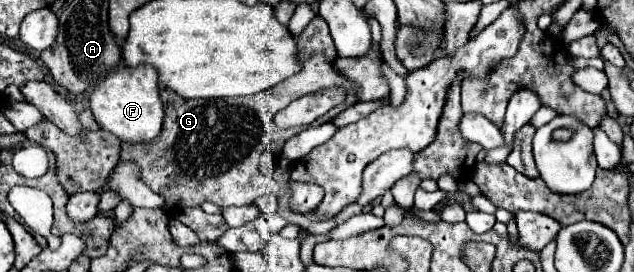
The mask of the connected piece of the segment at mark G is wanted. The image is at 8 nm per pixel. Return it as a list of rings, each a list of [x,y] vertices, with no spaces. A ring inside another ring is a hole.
[[[315,16],[309,26],[303,30],[301,38],[297,40],[297,48],[299,48],[299,62],[301,62],[301,70],[297,74],[293,74],[291,78],[283,80],[281,84],[259,92],[255,96],[245,96],[245,98],[219,98],[219,100],[185,100],[181,96],[177,96],[173,90],[163,88],[161,90],[161,100],[163,100],[163,108],[165,108],[165,120],[163,120],[163,134],[157,142],[153,142],[151,146],[133,146],[133,144],[123,144],[121,146],[121,160],[133,160],[141,166],[141,178],[145,180],[145,184],[157,192],[163,198],[163,210],[167,214],[175,214],[179,210],[191,208],[191,206],[199,206],[201,202],[213,202],[219,208],[229,208],[229,206],[245,206],[245,204],[253,204],[259,196],[263,194],[275,194],[281,196],[285,188],[291,190],[291,210],[299,212],[299,214],[307,214],[311,210],[315,210],[321,204],[323,198],[323,190],[315,184],[293,184],[287,182],[287,186],[275,182],[271,176],[261,172],[261,162],[267,154],[279,152],[279,148],[285,144],[287,138],[291,138],[293,134],[301,132],[301,128],[277,128],[275,124],[275,114],[279,110],[283,110],[285,106],[289,106],[293,100],[307,96],[307,94],[315,94],[319,90],[323,90],[329,84],[337,84],[347,88],[347,92],[353,92],[353,86],[349,84],[349,80],[345,80],[339,72],[335,72],[333,68],[333,58],[337,58],[335,46],[331,42],[331,34],[329,28],[325,26],[325,20]]]

